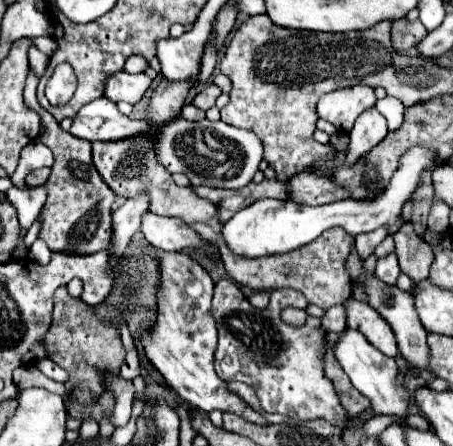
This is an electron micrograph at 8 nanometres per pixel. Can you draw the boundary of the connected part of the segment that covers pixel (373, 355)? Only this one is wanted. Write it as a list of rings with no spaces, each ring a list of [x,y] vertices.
[[[343,329],[339,333],[335,343],[335,357],[343,371],[349,375],[355,389],[371,399],[371,407],[377,411],[377,415],[391,415],[395,421],[403,423],[407,417],[409,393],[403,387],[397,387],[397,363],[393,357],[387,357],[377,347],[369,345],[365,335],[357,329]]]

